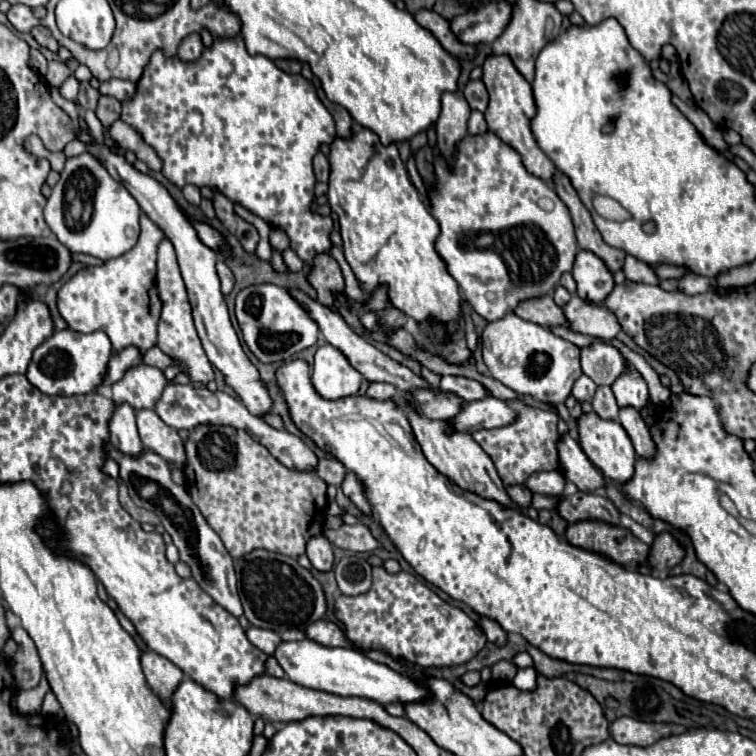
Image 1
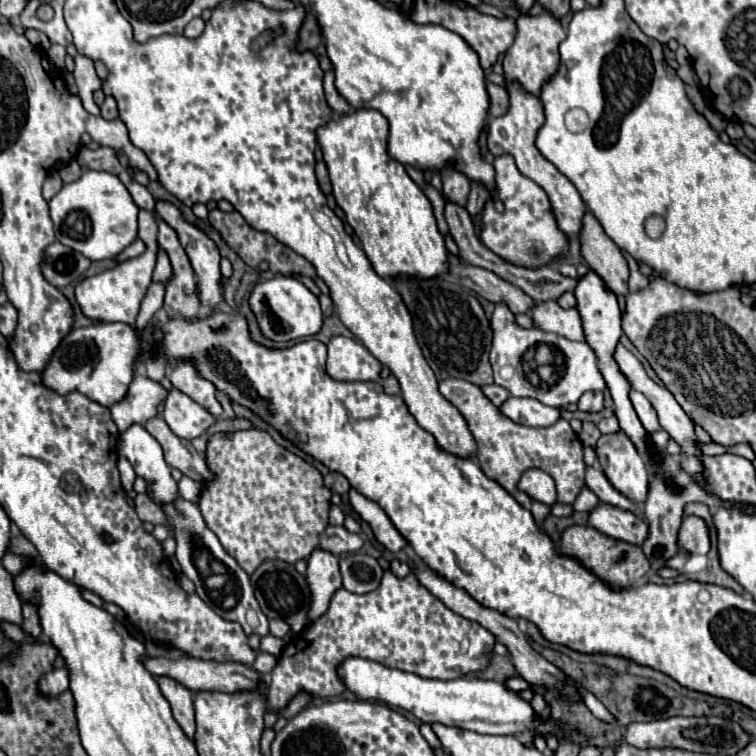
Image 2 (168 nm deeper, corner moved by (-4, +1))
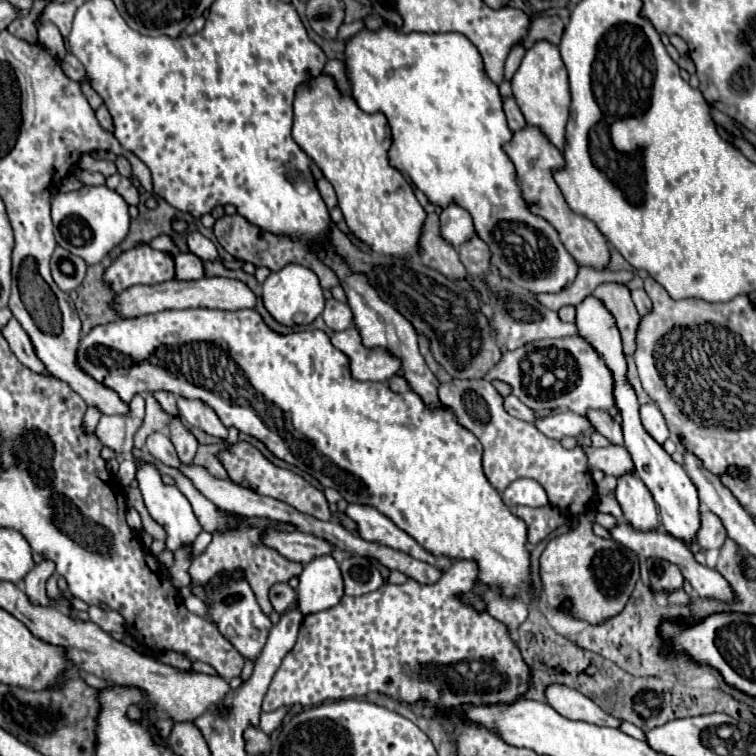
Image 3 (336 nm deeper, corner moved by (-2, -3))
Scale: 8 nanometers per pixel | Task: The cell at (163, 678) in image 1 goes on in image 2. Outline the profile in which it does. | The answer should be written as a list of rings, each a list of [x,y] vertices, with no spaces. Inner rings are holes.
[[[158,678],[158,686],[166,700],[170,702],[172,716],[184,730],[188,738],[194,740],[196,734],[196,722],[194,722],[194,694],[186,690],[184,686],[178,686],[178,682],[170,682],[170,678]]]

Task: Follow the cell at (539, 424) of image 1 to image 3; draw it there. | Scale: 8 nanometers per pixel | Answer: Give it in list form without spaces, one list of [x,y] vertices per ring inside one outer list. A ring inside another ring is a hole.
[[[452,380],[440,384],[438,396],[442,404],[454,412],[460,426],[470,430],[482,442],[484,474],[498,492],[504,492],[508,484],[518,478],[534,478],[544,486],[550,504],[564,514],[568,512],[568,516],[578,516],[590,510],[592,504],[596,508],[596,486],[588,474],[582,448],[566,450],[558,440],[540,434],[534,424],[510,416],[502,408],[502,396],[488,380]]]

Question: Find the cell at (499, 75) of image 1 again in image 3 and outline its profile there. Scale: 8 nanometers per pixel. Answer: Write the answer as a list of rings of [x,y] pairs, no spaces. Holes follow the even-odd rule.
[[[524,126],[512,134],[512,140],[504,144],[504,152],[514,164],[516,170],[516,182],[524,194],[524,200],[532,214],[544,218],[548,224],[554,226],[554,230],[560,234],[560,242],[564,248],[574,256],[574,260],[582,266],[592,266],[596,270],[602,270],[610,260],[610,250],[606,244],[606,238],[598,230],[594,222],[584,218],[582,214],[576,214],[570,210],[568,202],[564,200],[560,188],[556,186],[552,178],[552,168],[558,168],[564,164],[564,158],[556,146],[552,146],[550,138],[538,128],[538,126]]]

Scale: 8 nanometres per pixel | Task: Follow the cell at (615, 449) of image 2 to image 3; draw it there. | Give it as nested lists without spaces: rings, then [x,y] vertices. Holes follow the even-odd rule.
[[[622,474],[618,478],[618,486],[614,492],[618,504],[624,510],[626,522],[630,522],[638,530],[654,530],[658,528],[658,512],[656,502],[652,502],[652,494],[648,494],[648,488],[644,482],[640,482],[640,476]]]

